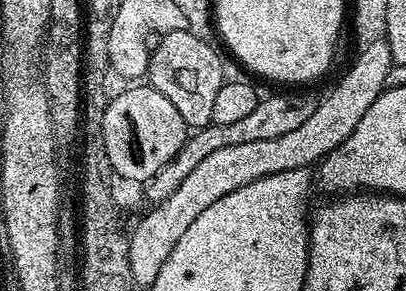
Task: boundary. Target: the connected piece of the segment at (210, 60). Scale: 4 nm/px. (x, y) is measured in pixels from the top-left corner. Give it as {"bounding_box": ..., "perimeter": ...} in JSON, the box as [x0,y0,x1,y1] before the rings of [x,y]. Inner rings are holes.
{"bounding_box":[147,31,226,129],"perimeter":[[[189,31],[160,35],[159,41],[157,47],[155,44],[151,48],[147,82],[178,109],[189,129],[207,127],[212,122],[218,89],[222,89],[226,81],[224,67],[220,64],[220,55],[215,51],[216,47],[206,41],[200,41]]]}

